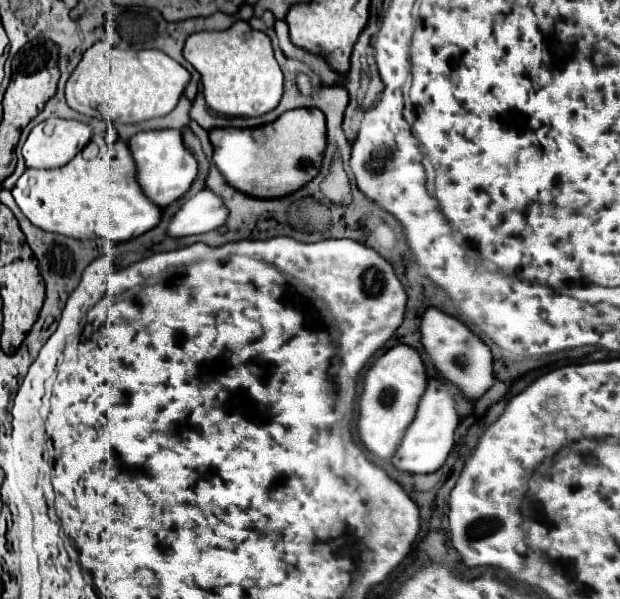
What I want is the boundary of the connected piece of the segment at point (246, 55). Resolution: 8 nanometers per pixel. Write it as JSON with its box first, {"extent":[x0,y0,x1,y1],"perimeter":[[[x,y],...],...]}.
{"extent":[184,20,282,116],"perimeter":[[[238,20],[228,30],[204,30],[196,32],[186,40],[184,46],[184,58],[200,72],[202,76],[202,88],[206,104],[224,116],[262,116],[270,110],[274,110],[282,96],[282,72],[274,58],[274,50],[270,44],[270,38],[264,32],[252,30],[248,22]]]}

